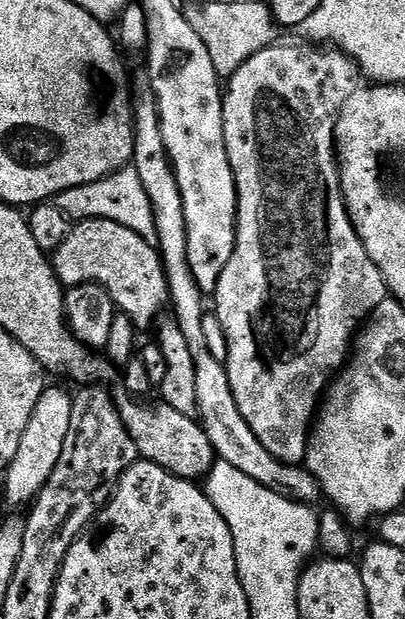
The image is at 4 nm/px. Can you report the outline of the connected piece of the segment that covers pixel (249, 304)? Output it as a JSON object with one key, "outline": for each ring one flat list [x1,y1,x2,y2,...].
{"outline":[[310,43,282,44,272,44,264,51,252,55,252,59,245,61,228,78,228,84,224,89,222,99,224,143,228,147,228,159,232,163,236,179,238,230,232,259,228,259,228,267,224,267,224,275,220,275,220,283,212,294,212,300,214,300,212,309,217,313,220,327,224,327,224,335,228,339,228,355,224,364,228,371,228,383,232,387,232,395,236,399,236,407,240,407,240,415,244,415,256,439,260,439,260,443,264,443,264,447,268,447,268,451,272,451,276,459,280,459,286,465,302,465,306,459,306,444,310,442,310,430,315,424,320,402,330,382,347,364,352,342,360,326,369,317,371,311,380,307,380,303,387,301,388,290,384,275,376,267,376,263,372,263,356,227,350,222,350,212,346,210,346,200,342,194,342,170,338,166,334,139,334,132,338,126,338,113,347,99,360,87,359,67,340,49,315,47]]}

